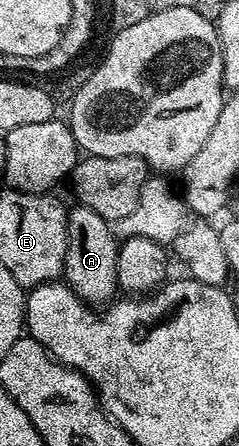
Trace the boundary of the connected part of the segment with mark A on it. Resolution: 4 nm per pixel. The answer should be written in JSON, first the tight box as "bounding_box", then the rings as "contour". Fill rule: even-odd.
{"bounding_box":[64,204,119,304],"contour":[[[77,204],[69,210],[67,220],[67,256],[64,281],[87,304],[108,304],[118,297],[117,248],[119,239],[114,227],[91,212],[91,208]]]}

